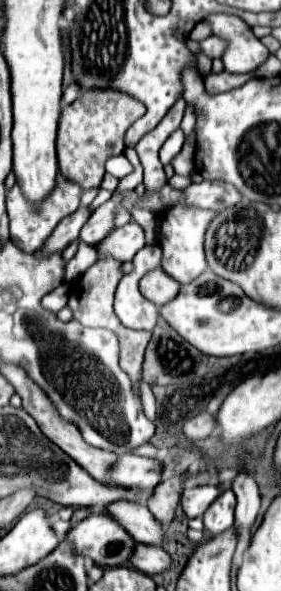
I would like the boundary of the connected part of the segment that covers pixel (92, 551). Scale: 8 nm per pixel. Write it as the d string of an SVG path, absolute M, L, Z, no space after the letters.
M92 513L66 533L72 551L104 567L128 565L136 541L106 513Z

